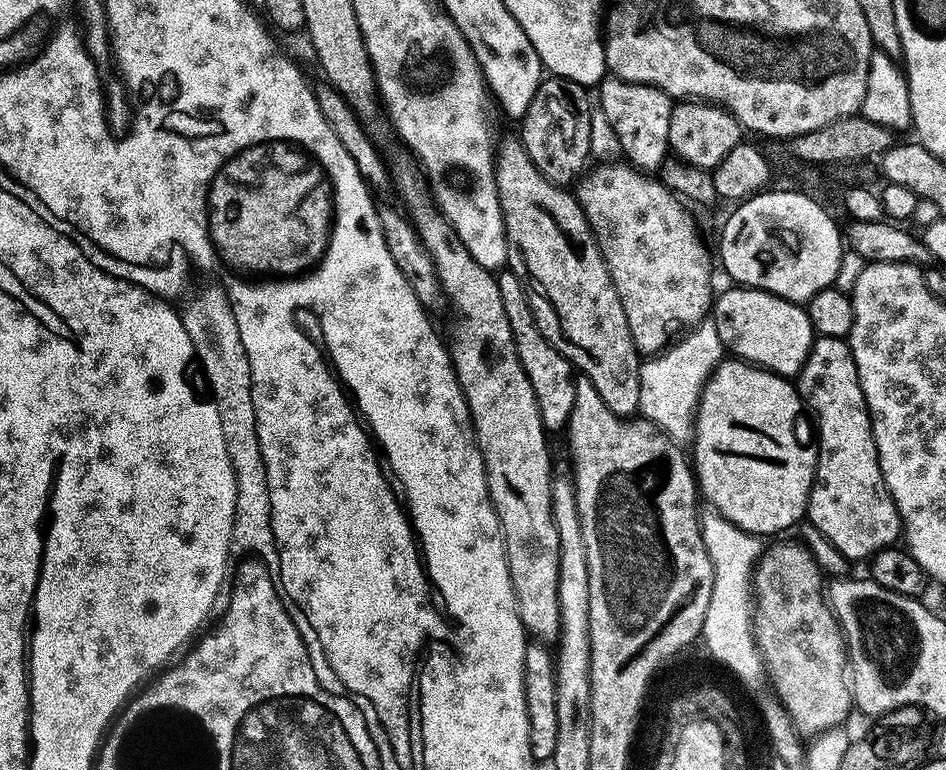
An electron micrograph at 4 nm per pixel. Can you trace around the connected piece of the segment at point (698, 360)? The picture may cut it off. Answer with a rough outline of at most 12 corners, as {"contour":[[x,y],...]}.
{"contour":[[708,318],[640,365],[639,415],[691,441],[725,356]]}

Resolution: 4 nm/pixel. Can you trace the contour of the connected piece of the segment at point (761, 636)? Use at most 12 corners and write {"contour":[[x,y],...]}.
{"contour":[[800,542],[763,549],[752,636],[800,734],[853,711],[844,632]]}

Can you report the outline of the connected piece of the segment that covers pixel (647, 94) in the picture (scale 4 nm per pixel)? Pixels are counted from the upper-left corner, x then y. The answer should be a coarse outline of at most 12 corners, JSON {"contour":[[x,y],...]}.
{"contour":[[608,74],[604,120],[645,174],[669,159],[674,101]]}

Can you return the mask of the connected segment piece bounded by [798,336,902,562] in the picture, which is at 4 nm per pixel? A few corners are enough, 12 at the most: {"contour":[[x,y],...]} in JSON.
{"contour":[[847,339],[798,377],[820,450],[806,520],[845,558],[901,539]]}

